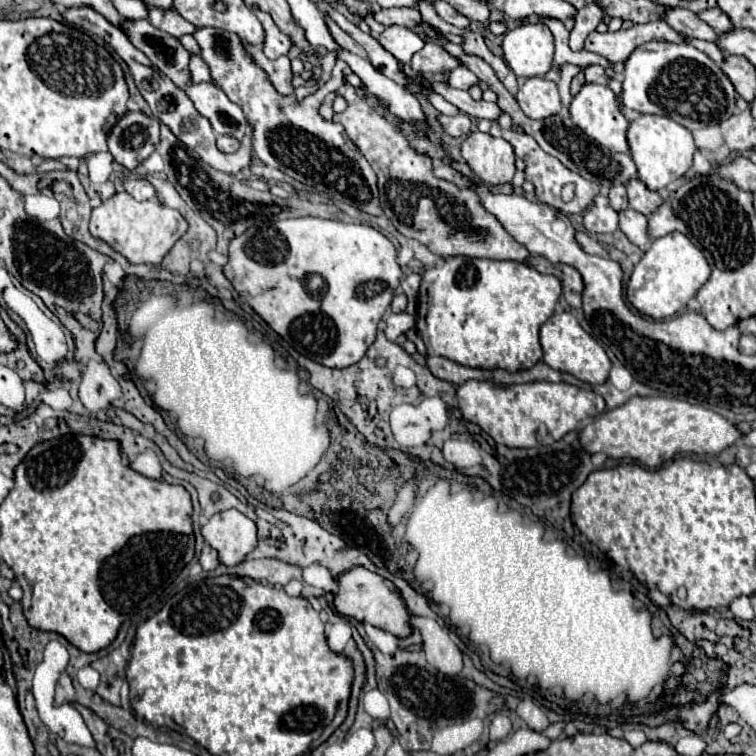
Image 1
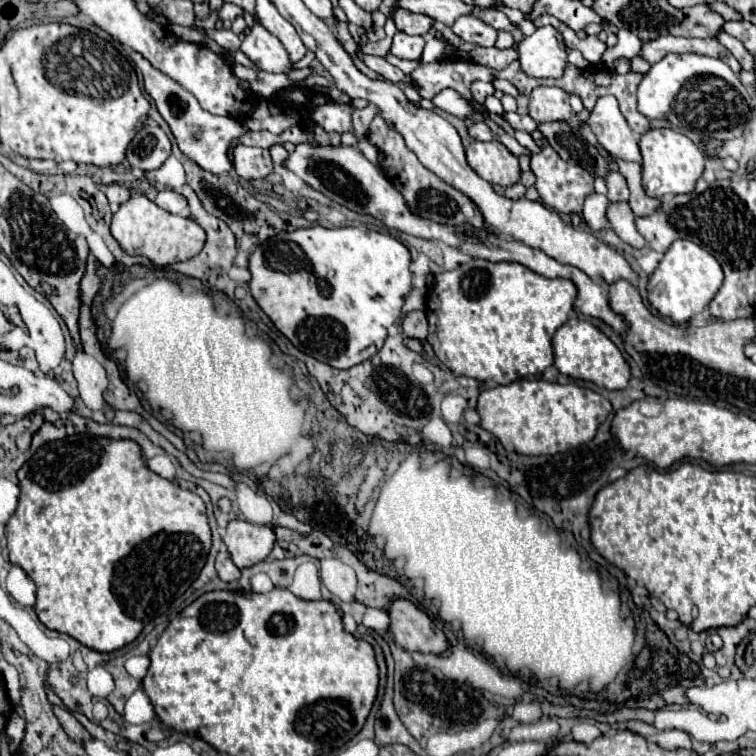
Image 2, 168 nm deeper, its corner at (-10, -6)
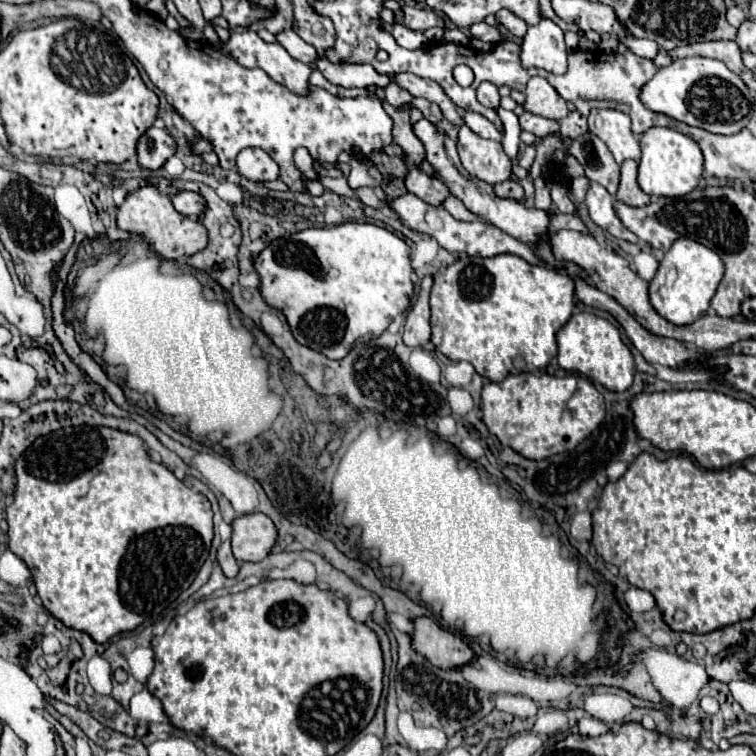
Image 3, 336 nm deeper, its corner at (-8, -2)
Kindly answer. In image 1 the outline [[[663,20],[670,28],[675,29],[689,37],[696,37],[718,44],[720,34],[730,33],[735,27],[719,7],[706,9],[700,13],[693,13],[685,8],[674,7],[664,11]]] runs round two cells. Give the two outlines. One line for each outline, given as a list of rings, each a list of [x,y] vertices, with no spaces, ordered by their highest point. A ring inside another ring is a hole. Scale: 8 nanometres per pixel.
[[[674,7],[664,11],[663,20],[670,28],[675,29],[689,37],[696,37],[718,44],[720,34],[710,27],[706,22],[699,19],[697,13],[685,8]]]
[[[719,7],[706,9],[706,11],[698,13],[698,17],[719,34],[730,33],[731,30],[735,29],[730,17],[721,11]]]

